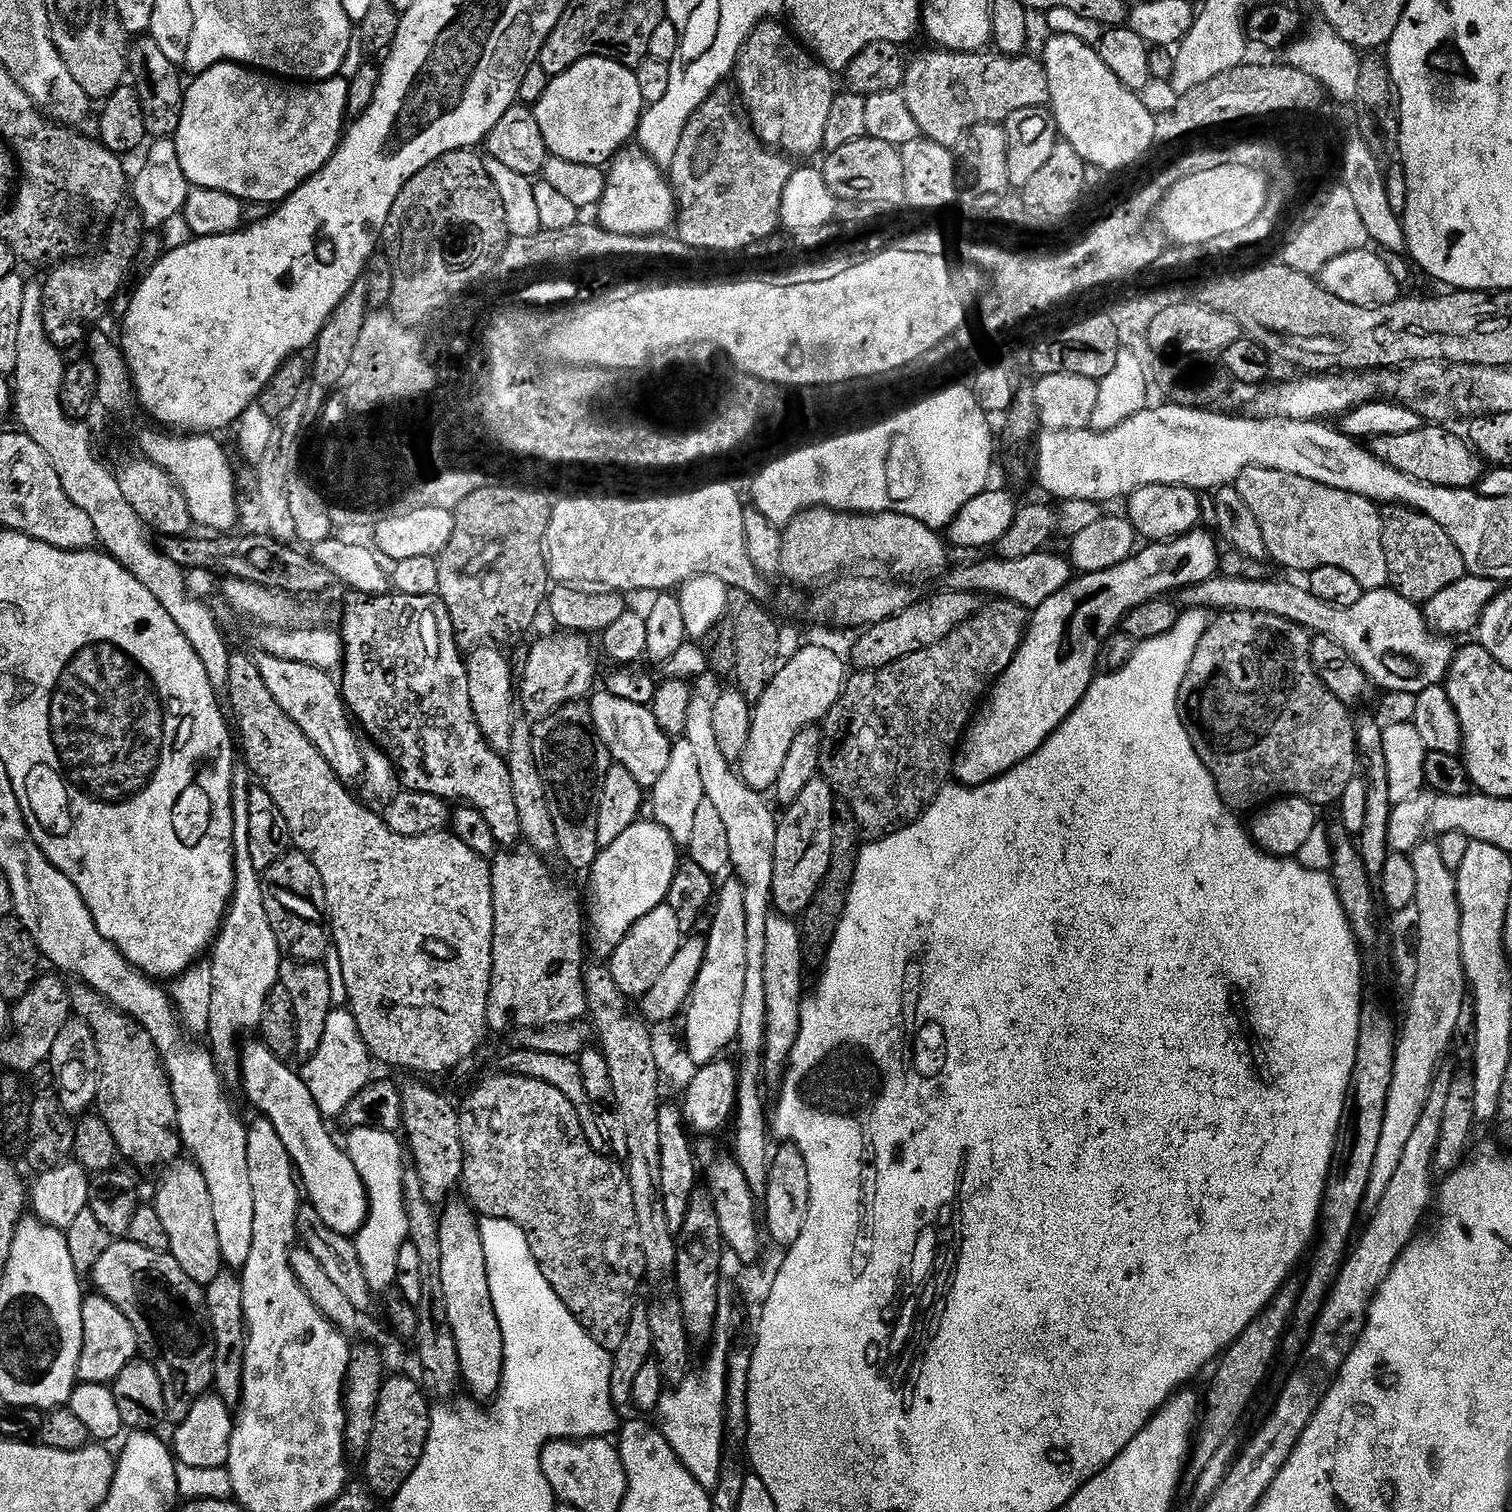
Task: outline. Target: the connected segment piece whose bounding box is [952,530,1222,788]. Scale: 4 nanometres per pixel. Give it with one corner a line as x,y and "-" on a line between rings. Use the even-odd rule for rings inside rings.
1208,530
1187,532
1177,540
1152,542
1144,546
1148,548
1141,547
1113,568
1077,575
1065,588
1058,590
1058,594
1046,598
1046,602
1042,602
1042,606
1038,606
1031,613
1028,631
1024,633
1024,641
1020,644
1016,657
996,679
986,699
979,705
972,723
968,725
952,762
955,783
976,788
1006,774
1014,766
1018,766
1018,762
1030,758
1030,754
1038,751
1048,741
1050,734
1054,734
1054,730
1058,730
1064,719
1080,705
1082,698
1090,690
1098,675
1104,643
1123,625
1124,617
1129,616
1133,608
1142,606
1144,602
1159,600
1181,588
1206,582
1217,575
1222,552
1221,549
1216,549
1216,544
1218,545
1217,537

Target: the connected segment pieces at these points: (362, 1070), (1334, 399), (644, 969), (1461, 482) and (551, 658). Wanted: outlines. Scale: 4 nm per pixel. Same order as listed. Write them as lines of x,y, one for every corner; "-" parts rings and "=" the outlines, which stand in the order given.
334,1008
331,1014
327,1016
325,1035
322,1037
321,1045
314,1055
305,1061
306,1066
301,1067
300,1070
303,1080
306,1082
307,1090
310,1091
310,1096
314,1098
315,1105
318,1106
319,1112
323,1114
326,1120
341,1117
354,1095
360,1093
366,1085
371,1083
372,1066
370,1062
372,1063
371,1053
365,1046
364,1039
361,1038
357,1020
354,1018
351,1009
=
1308,374
1303,378
1305,380
1296,380
1293,384
1284,384
1281,388
1272,388
1269,392
1264,392
1256,400
1257,413
1260,416
1281,416
1291,420
1319,420
1327,421
1328,416
1340,418
1345,413
1357,408
1360,404
1367,404
1369,400
1377,395
1376,384
1371,380
1368,374
=
666,902
650,910
646,918
634,922
630,934
622,938
622,946
614,950
610,961
610,971
618,990
622,990
622,994
629,998
635,998
635,996
643,998
650,990
650,986
654,986
654,982
662,978
662,970
666,970
666,966
674,962
674,954
678,954
681,943
682,933
674,910
670,910
=
1422,426
1411,434
1376,436
1370,442
1370,451
1386,466
1418,478
1418,482
1433,484
1439,488
1475,489
1486,471
1486,461
1463,435
1451,436
1444,426
=
584,634
556,635
560,636
538,641
528,652
528,662
524,666
524,685
521,683
518,688
525,717
549,716
566,704
583,701
593,691
596,664
592,661
592,648
588,645
589,637

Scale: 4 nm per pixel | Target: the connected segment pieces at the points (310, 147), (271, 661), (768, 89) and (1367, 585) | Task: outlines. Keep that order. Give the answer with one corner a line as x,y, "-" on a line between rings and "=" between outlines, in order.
226,63
206,70
191,82
193,84
189,83
184,93
182,122
178,122
178,130
174,141
177,148
178,162
182,166
182,172
192,188
222,190
226,194
236,196
241,202
279,205
287,196
294,194
294,190
298,190
298,186
302,186
311,176
318,174
318,170
322,170
322,166
326,166
326,162
330,162
330,158
336,153
336,147
340,145
340,141
346,131
348,81
345,79
333,78
315,82
293,82
278,76
265,74
251,66
=
263,654
257,655
255,662
258,672
262,674
262,682
266,682
270,694
274,694
274,702
278,702
278,706
282,706
282,710
294,718
295,724
302,729
302,734
306,734
306,738
318,746
318,754
330,762
338,779
345,782
353,782
359,776
361,779
366,772
366,748
360,745
360,740
356,737
357,729
344,703
341,685
332,681
333,673
306,666
302,662
286,662
286,658
=
769,18
752,32
736,60
735,87
748,107
747,119
769,148
792,158
812,156
824,147
830,108
838,93
837,77
804,47
787,23
780,22
=
1247,468
1234,485
1262,528
1267,555
1282,567
1310,574
1322,566
1338,566
1357,579
1365,591
1389,585
1384,516
1372,500
1269,468

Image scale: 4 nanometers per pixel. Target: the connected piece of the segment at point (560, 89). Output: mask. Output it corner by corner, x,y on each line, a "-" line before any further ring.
587,56
585,60
579,60
574,66
570,66
562,74
551,77
546,86
546,94
542,94
542,98
534,106
536,117
538,118
538,127
542,130
542,138
546,138
546,146
552,156
558,158
566,158
566,162
582,162
586,166
604,166
611,161
612,157
629,143
628,140
637,135
640,126
640,117
643,116
645,110
644,99
642,98
642,89
638,87
638,78
635,71
621,64
618,60
607,60
601,56

